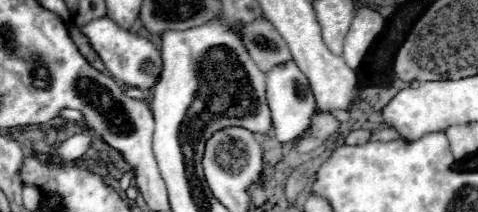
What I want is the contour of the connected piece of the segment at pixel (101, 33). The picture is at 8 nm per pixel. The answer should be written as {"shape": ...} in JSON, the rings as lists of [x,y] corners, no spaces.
{"shape":[[[100,17],[96,21],[90,21],[88,25],[82,27],[82,33],[90,39],[94,51],[100,55],[104,61],[108,73],[116,79],[122,81],[128,87],[138,87],[138,89],[152,89],[160,77],[162,69],[162,57],[156,45],[142,35],[136,35],[120,25],[116,25],[110,17]]]}

